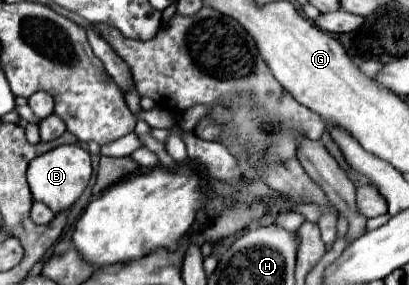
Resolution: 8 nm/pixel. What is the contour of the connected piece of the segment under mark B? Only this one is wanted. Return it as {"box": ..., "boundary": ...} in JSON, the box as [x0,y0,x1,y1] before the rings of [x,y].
{"box":[27,143,93,215],"boundary":[[[75,143],[75,145],[55,147],[55,149],[39,155],[35,161],[31,161],[27,179],[29,179],[29,187],[31,187],[35,201],[45,203],[57,215],[57,213],[73,207],[73,203],[81,197],[81,193],[85,191],[85,187],[89,183],[91,171],[93,171],[93,167],[91,167],[89,151],[83,145]]]}

